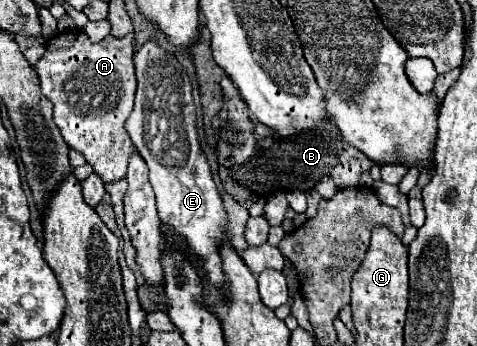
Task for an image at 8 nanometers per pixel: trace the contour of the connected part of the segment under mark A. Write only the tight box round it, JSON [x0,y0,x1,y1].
[36,31,136,183]

